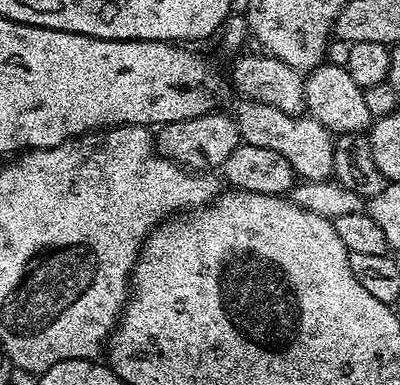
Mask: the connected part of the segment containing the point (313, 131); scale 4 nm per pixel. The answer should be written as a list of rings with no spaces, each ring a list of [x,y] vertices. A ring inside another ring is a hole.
[[[240,101],[234,110],[234,118],[243,142],[262,145],[262,149],[274,149],[274,153],[282,153],[282,157],[290,161],[301,180],[322,183],[333,178],[330,132],[310,117],[287,115],[265,103]]]

